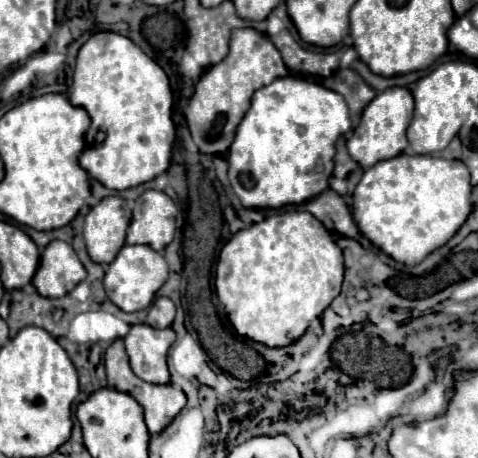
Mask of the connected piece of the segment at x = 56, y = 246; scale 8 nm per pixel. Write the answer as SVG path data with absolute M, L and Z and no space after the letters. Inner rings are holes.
M53 240L43 256L33 286L45 298L61 298L69 294L81 280L85 280L85 268L79 262L71 244Z

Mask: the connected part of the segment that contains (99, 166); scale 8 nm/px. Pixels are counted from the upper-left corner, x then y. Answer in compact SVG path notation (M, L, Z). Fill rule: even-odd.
M99 32L91 36L77 54L69 100L73 106L85 108L91 118L91 126L85 136L85 148L79 156L79 164L91 178L113 190L127 190L161 176L169 168L171 146L175 142L175 124L171 120L173 92L163 68L135 42L115 32Z

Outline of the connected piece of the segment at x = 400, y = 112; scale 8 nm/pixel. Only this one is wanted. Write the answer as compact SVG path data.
M395 86L387 88L379 96L375 96L369 106L363 110L361 122L353 132L353 138L347 142L347 150L355 162L359 162L361 168L369 168L381 160L389 160L393 156L399 156L407 148L407 136L405 130L413 116L413 96L407 88Z

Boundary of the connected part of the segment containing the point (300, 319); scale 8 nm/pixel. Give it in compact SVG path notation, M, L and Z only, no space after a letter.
M285 212L265 218L245 230L239 230L221 250L215 270L215 292L223 312L239 336L255 340L271 348L283 348L299 340L311 320L341 292L343 282L343 254L333 242L331 234L309 212Z

